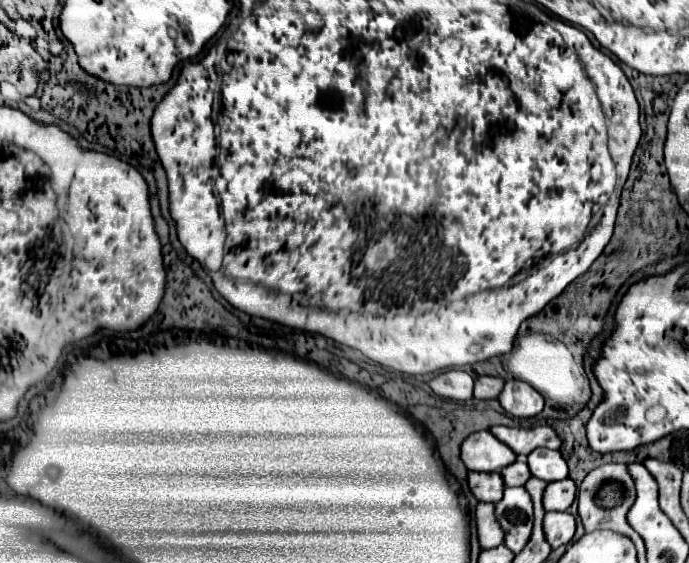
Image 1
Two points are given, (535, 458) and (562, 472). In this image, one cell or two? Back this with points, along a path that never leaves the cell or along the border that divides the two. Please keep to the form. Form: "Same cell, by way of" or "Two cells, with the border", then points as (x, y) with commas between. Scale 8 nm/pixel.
Same cell, by way of (546, 462)

